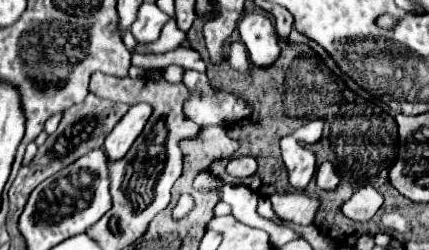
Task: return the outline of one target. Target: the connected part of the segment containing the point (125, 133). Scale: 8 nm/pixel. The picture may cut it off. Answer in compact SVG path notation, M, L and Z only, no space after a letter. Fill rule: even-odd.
M134 104L130 110L122 116L122 120L114 126L114 130L104 140L104 150L110 162L116 162L126 156L138 134L142 132L152 108L148 104Z

